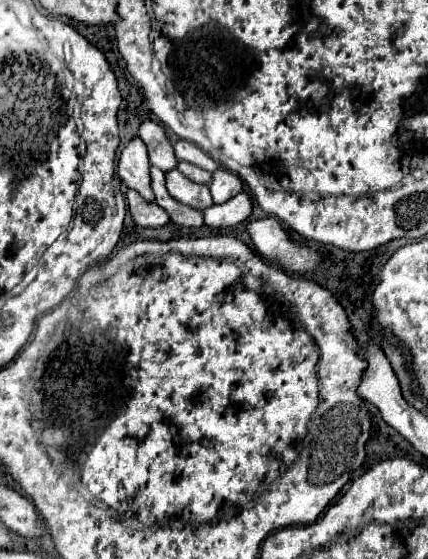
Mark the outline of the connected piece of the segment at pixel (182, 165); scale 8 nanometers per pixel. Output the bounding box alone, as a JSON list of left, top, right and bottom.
[177,161,213,183]

